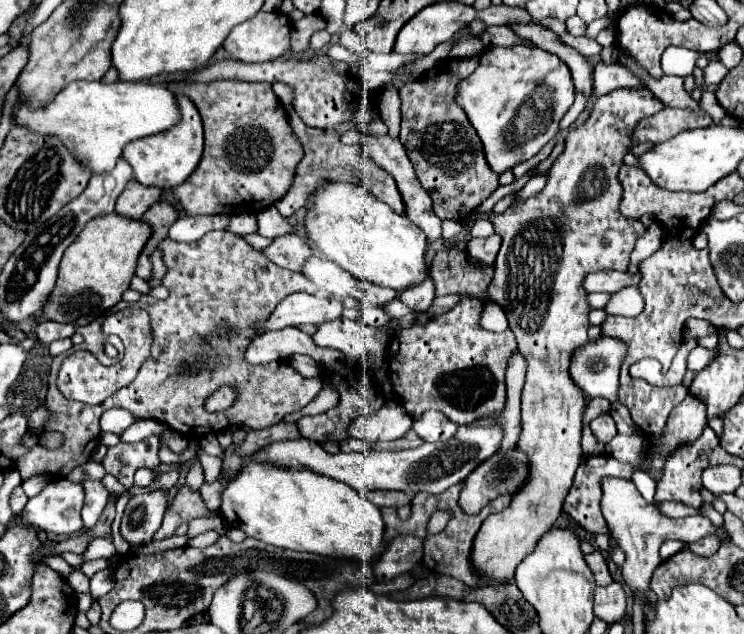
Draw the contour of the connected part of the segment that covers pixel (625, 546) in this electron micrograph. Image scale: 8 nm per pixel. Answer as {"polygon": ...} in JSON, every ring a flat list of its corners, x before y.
{"polygon":[[608,478,602,484,602,514,610,526,610,534,612,538,618,540,620,548,626,554,626,562,622,564,622,576,626,580,626,584,634,590,634,592,642,592,648,598,652,598,648,582,650,576,656,568,656,552,660,548,662,542,666,540,680,540,680,542,698,542,704,536,718,536,720,540,728,540,728,532,724,528,714,526,708,518,704,516,688,516,688,518,666,518,658,512,658,508,654,508,652,504,648,504,642,494,636,490,634,482,624,480,624,478]]}

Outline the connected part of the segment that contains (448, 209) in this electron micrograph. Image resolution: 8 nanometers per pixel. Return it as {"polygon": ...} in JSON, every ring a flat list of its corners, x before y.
{"polygon":[[478,56,446,58,436,66,438,68,430,68,412,84,406,84,400,92,400,142,414,164,420,184,434,200,436,216,442,220,462,222,498,188,498,174,488,166,476,130,454,102,456,84,476,70]]}

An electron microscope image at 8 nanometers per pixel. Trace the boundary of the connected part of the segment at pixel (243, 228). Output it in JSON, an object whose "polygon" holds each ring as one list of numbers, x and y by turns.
{"polygon":[[236,214,230,218,230,224,226,230,232,234,256,232,256,216,254,214]]}

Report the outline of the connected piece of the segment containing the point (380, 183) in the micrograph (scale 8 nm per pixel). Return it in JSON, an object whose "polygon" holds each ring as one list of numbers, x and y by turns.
{"polygon":[[286,104,286,112,288,112,288,122,290,122,292,132,296,134,296,138,304,146,304,158,298,164,296,176,294,176,294,180,290,184,290,190,286,192,284,198,280,198,274,204,282,216,292,216,298,208,306,206,306,200,312,194,312,190,318,188,320,184,328,182,328,180,340,180,340,182,360,184,368,192,372,192,372,196,376,196,378,200,386,202,396,212,402,212,404,214,404,202,402,202,402,198,398,194,398,188,396,188,394,178,384,168,380,168,378,164,374,164,374,160,366,154,366,150,362,146,346,146,346,144,342,144,340,142,340,136,334,130,318,130,318,128,306,126,296,116,296,112,294,112,294,108,290,104]]}

